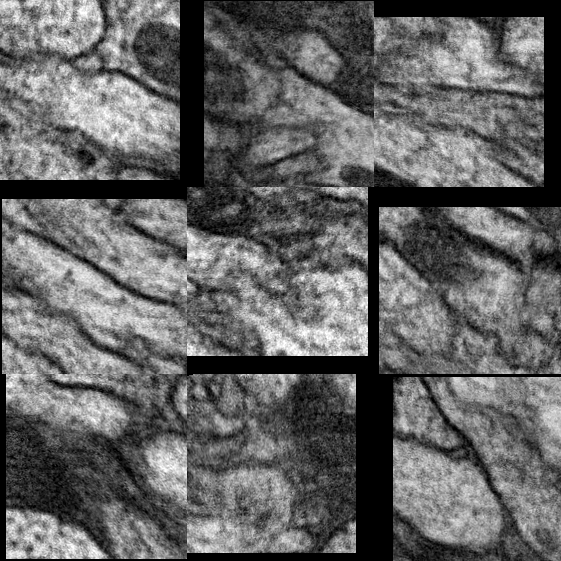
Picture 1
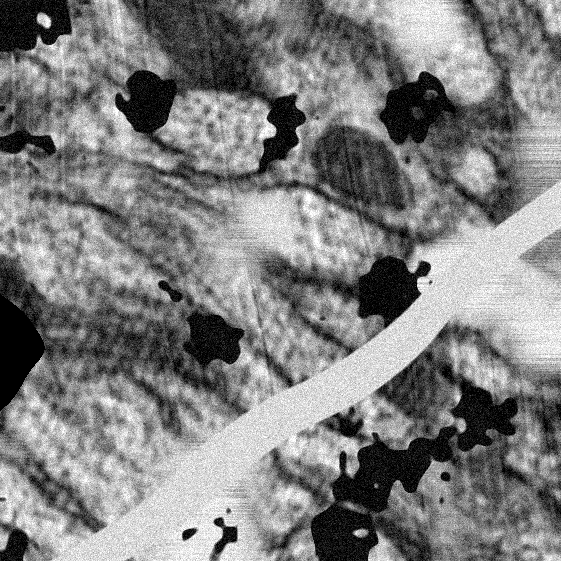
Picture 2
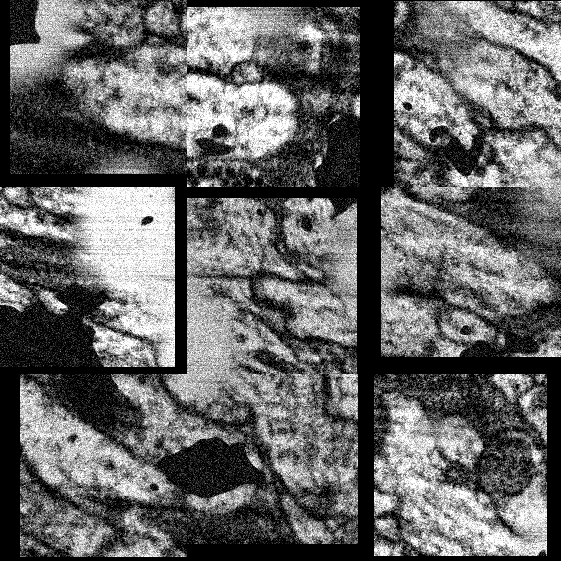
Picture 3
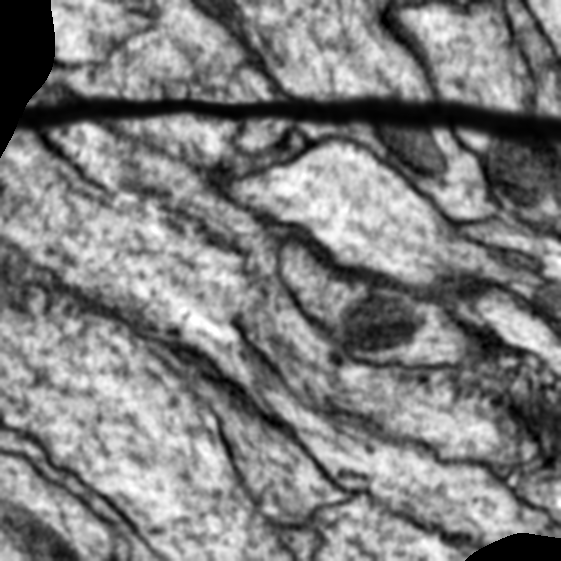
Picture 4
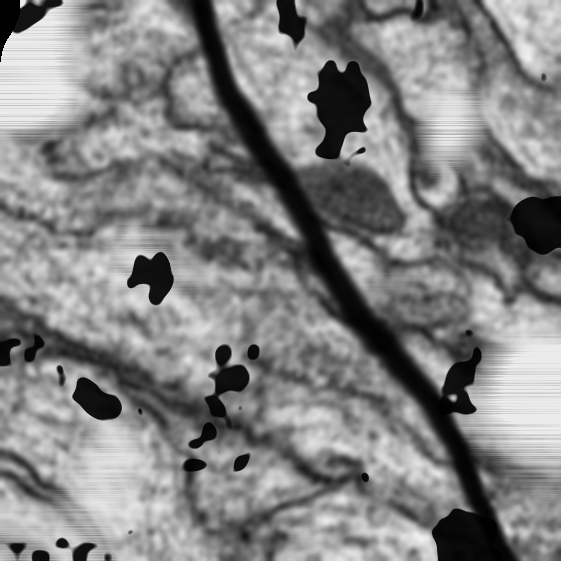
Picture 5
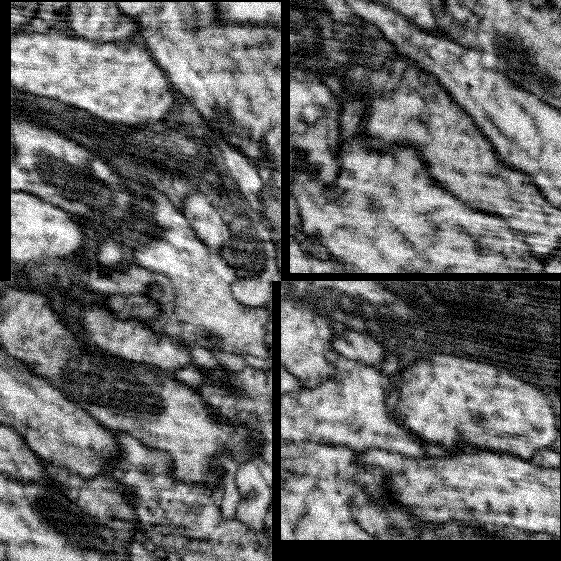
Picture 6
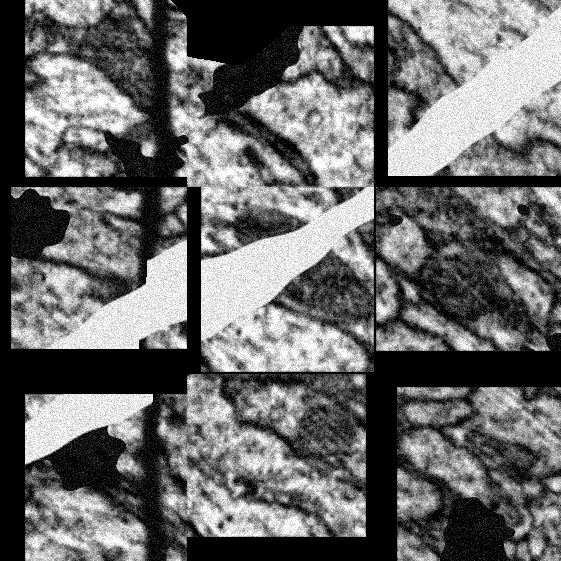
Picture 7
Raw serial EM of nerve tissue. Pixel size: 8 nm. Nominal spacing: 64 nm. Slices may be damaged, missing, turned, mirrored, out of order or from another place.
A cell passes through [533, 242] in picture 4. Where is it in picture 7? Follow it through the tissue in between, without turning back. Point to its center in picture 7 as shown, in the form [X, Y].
[394, 345]

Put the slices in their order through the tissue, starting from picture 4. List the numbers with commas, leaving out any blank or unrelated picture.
4, 5, 7, 2, 1, 6, 3

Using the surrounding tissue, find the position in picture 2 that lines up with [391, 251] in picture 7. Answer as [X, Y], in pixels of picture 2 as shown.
[459, 176]

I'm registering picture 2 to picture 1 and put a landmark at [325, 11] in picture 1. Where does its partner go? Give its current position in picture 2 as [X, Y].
[496, 135]

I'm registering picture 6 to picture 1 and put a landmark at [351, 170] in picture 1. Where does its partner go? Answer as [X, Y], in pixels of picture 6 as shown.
[204, 330]

